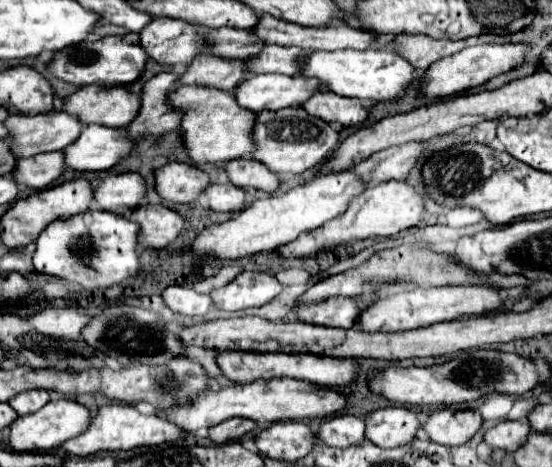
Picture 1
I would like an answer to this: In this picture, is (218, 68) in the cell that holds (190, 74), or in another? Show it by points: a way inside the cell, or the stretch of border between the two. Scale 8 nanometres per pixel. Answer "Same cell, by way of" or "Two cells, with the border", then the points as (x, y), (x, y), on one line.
Same cell, by way of (204, 67)

